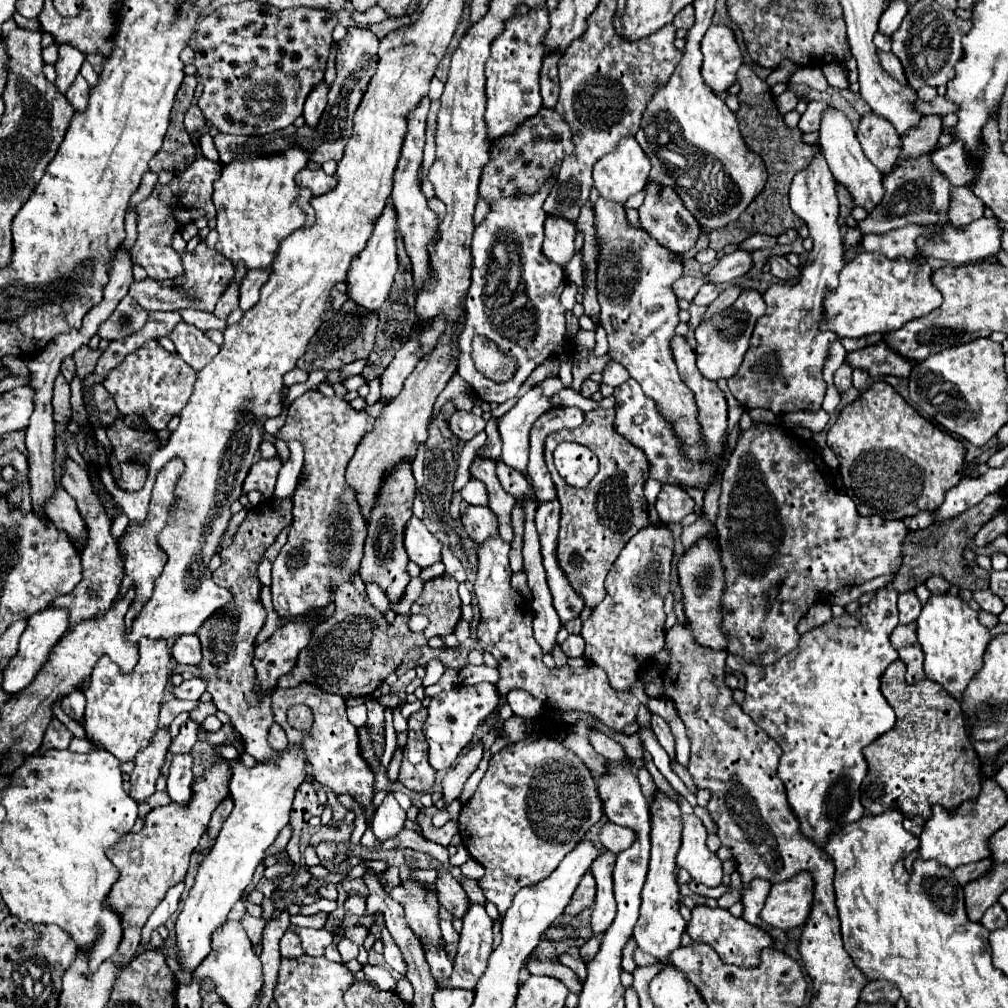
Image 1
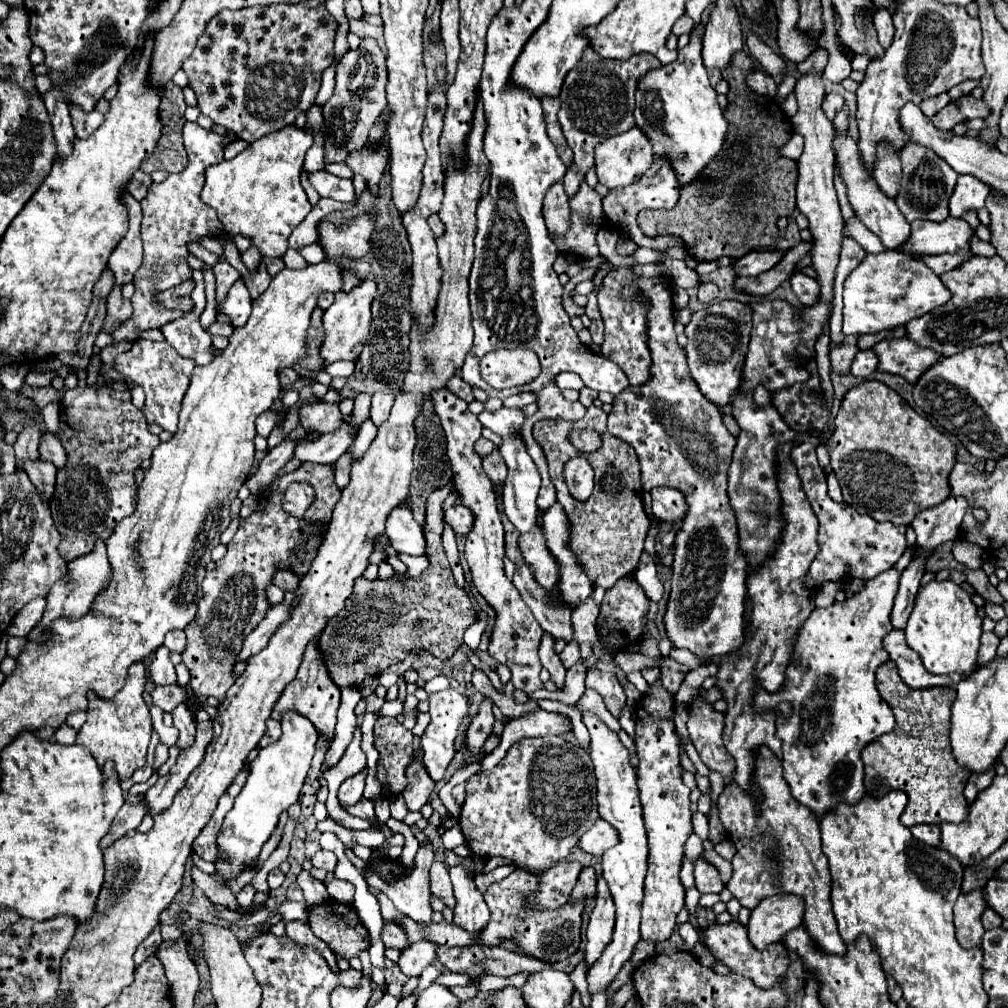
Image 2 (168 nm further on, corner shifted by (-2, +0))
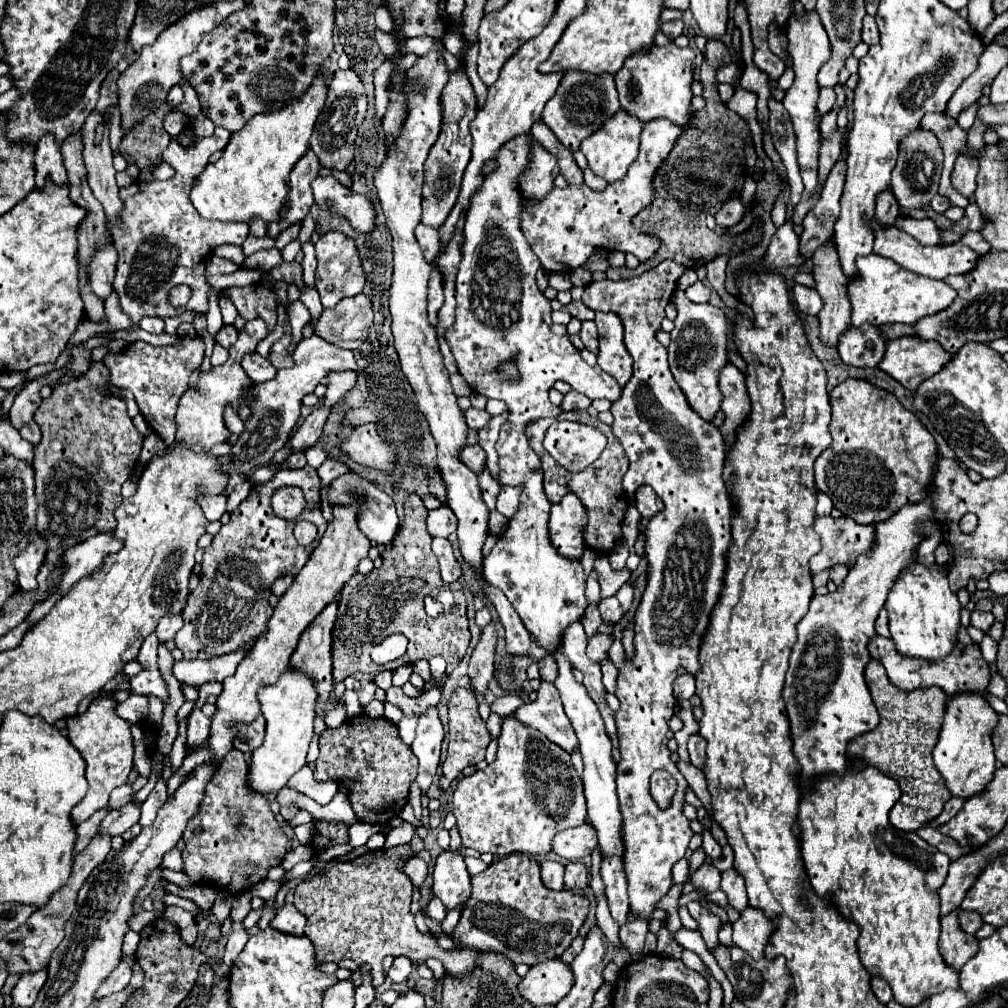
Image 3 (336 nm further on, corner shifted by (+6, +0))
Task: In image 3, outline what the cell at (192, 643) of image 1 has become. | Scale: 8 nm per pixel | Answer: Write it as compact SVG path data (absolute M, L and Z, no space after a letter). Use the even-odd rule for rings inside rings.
M166 615L160 619L158 627L156 627L156 635L160 643L166 643L170 639L174 639L174 635L180 631L182 627L182 617L180 615Z

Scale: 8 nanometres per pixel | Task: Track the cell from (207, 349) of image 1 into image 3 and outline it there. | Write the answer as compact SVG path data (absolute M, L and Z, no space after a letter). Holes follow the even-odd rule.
M144 317L140 323L138 323L140 329L148 331L148 333L156 333L156 335L162 335L164 333L164 321L158 321L156 317Z

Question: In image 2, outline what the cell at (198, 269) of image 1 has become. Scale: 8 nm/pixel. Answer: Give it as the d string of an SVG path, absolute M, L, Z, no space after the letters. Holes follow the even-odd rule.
M188 279L164 293L158 293L156 299L160 301L160 305L164 305L166 309L180 309L180 311L192 311L194 303L190 299L190 293L194 289L194 281Z

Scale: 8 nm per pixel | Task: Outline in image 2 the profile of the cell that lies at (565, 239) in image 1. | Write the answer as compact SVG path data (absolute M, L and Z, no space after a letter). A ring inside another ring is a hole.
M562 181L554 183L546 197L544 197L544 205L542 205L542 215L546 221L546 227L552 235L560 235L568 231L568 217L570 217L570 209L568 209L568 195L564 191Z

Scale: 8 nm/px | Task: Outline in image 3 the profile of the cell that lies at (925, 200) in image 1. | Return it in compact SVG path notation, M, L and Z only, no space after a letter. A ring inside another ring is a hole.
M916 129L900 141L900 157L896 169L892 171L892 193L900 203L900 215L906 217L912 209L924 207L938 193L940 173L942 173L942 147L932 131Z

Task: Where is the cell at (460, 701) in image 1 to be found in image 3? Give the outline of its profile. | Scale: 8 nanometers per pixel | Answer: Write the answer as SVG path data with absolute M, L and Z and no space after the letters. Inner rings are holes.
M430 707L426 713L420 715L416 739L412 743L412 751L420 761L416 781L422 791L426 791L436 777L438 763L440 763L442 739L444 739L444 725L440 721L438 707Z

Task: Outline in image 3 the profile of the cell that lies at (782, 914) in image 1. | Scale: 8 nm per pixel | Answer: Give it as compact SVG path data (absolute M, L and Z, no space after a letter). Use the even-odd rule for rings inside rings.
M746 907L740 915L740 919L734 923L734 943L744 949L750 957L762 959L764 957L764 945L768 943L768 937L772 935L772 921L760 913L760 909Z

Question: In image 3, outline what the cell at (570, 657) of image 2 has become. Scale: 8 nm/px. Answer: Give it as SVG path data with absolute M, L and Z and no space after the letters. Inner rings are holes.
M550 655L540 661L540 677L544 681L554 681L554 677L556 677L556 661L552 661Z

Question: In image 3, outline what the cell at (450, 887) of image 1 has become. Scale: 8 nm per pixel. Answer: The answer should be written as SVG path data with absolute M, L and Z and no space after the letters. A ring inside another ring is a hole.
M412 857L412 859L406 863L404 873L412 879L414 887L422 887L424 881L426 881L426 877L428 877L428 865L426 865L426 861L422 861L420 857Z

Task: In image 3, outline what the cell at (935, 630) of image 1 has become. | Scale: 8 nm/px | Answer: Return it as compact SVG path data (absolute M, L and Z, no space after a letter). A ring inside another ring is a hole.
M912 565L908 573L894 583L888 595L888 603L884 607L890 613L890 633L896 643L896 649L906 657L922 657L928 661L936 661L952 653L954 645L958 643L958 629L962 627L962 605L938 565Z

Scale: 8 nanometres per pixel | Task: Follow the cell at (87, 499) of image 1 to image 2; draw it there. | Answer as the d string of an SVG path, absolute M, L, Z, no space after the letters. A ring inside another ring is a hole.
M44 433L42 439L40 439L40 459L42 461L50 461L54 463L58 469L66 465L66 453L64 453L64 447L60 445L58 437L52 435L52 433Z

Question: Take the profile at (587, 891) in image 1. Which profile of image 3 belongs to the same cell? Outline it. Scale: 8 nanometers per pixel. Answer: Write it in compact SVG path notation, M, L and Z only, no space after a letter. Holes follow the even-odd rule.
M568 863L564 875L564 887L570 891L582 891L588 887L588 869L582 863Z

